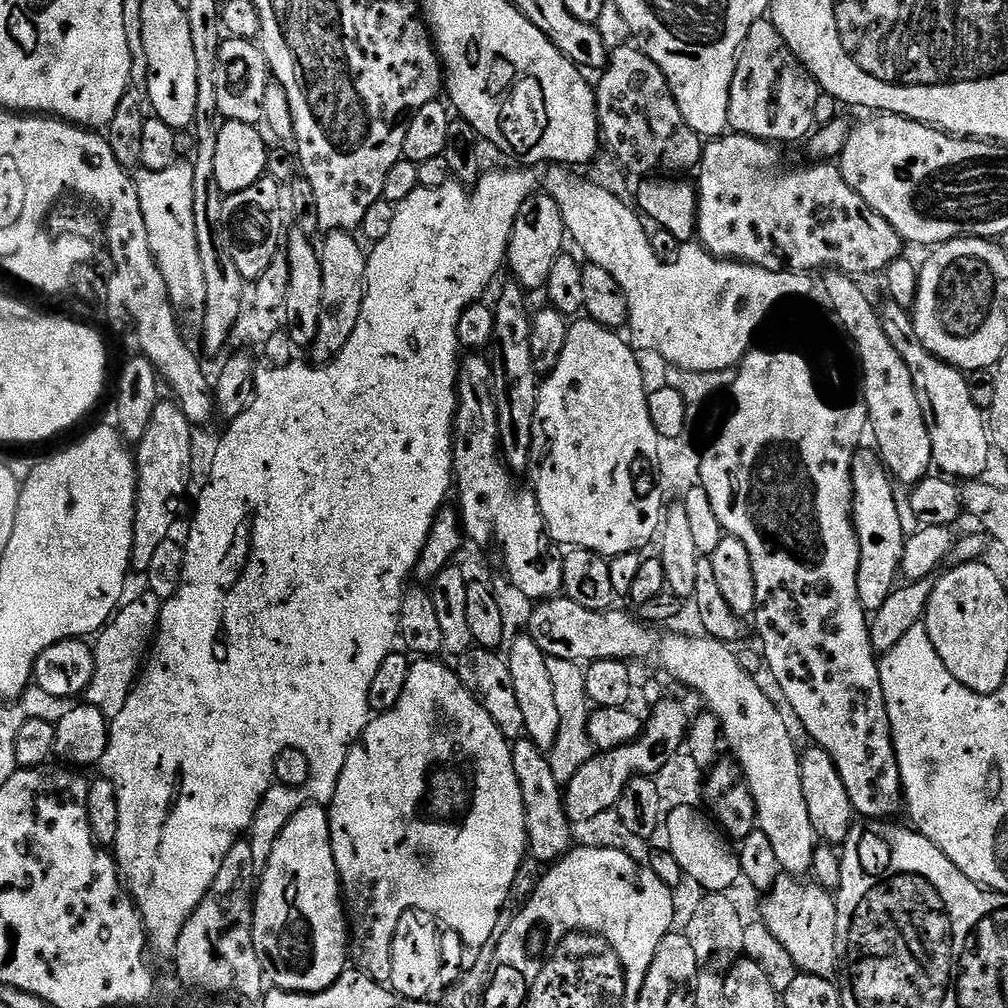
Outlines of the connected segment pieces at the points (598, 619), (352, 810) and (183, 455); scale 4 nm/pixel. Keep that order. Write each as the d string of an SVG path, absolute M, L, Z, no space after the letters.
M567 598L539 601L532 609L526 632L534 638L547 657L577 662L593 660L623 660L632 662L635 656L648 656L652 652L652 636L647 627L635 615L609 610L595 612L578 606Z
M420 658L417 661L412 664L410 674L406 678L406 690L402 690L399 702L389 712L381 712L375 718L369 719L364 727L363 736L346 758L346 766L338 778L334 798L327 805L330 842L334 850L334 862L338 866L340 890L350 929L350 960L364 975L383 985L387 985L391 978L391 950L395 928L402 914L417 907L421 903L419 900L428 900L428 912L439 918L445 929L457 932L461 936L465 949L462 964L465 969L472 968L475 962L478 962L486 942L490 942L497 935L496 923L500 920L500 911L503 910L504 903L509 903L516 875L530 852L524 795L512 761L512 744L500 733L494 718L486 714L484 707L477 702L475 694L460 681L459 675L453 669L451 672L446 665L439 664L441 661L436 658Z
M164 398L157 404L154 418L150 418L150 426L135 449L136 521L132 547L133 573L147 573L158 546L162 546L162 542L173 535L172 527L175 526L180 511L188 504L188 483L192 480L192 432L194 425L188 421L179 403Z

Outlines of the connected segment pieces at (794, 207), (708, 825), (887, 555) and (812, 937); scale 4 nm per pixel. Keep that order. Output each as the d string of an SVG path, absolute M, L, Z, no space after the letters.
M725 134L719 138L712 138L704 144L704 159L700 161L698 175L698 199L700 209L696 212L696 225L698 227L698 240L703 247L707 248L713 256L719 256L721 260L731 260L741 264L753 264L766 270L775 272L803 272L805 274L816 274L821 270L835 270L844 273L845 276L861 278L860 276L872 276L875 272L883 273L896 260L901 259L903 248L906 248L905 241L882 218L875 212L865 200L862 199L848 184L848 176L840 173L835 163L832 162L812 162L809 168L796 168L793 172L787 172L780 165L779 147L773 146L766 140L755 140L753 136L742 136L739 134Z
M678 806L666 816L666 848L677 859L685 876L694 878L707 893L727 893L741 879L740 857L733 841L699 807Z
M857 451L852 460L852 523L856 526L856 537L860 543L858 598L864 611L873 614L897 587L896 576L898 580L901 575L900 563L904 557L906 535L895 508L893 477L875 451L864 451Z
M782 874L767 893L762 921L788 950L799 971L833 979L838 966L837 908L835 897L817 883Z

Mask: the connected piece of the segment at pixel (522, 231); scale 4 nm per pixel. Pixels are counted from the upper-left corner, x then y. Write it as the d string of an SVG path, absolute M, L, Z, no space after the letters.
M547 194L529 196L514 222L508 243L506 264L516 275L513 276L515 283L525 290L543 289L550 278L550 270L554 270L554 262L565 251L564 240L566 244L564 210L559 202Z

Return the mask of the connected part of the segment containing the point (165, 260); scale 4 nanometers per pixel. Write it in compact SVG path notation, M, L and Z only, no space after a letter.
M177 159L175 164L166 166L166 170L150 170L149 168L141 167L134 176L136 189L138 190L138 202L142 202L142 218L146 218L146 234L150 234L150 250L156 259L158 270L162 270L162 278L169 282L180 280L180 284L184 287L184 304L188 308L203 309L206 302L206 274L202 274L202 258L198 254L198 234L194 230L194 166L187 159Z

